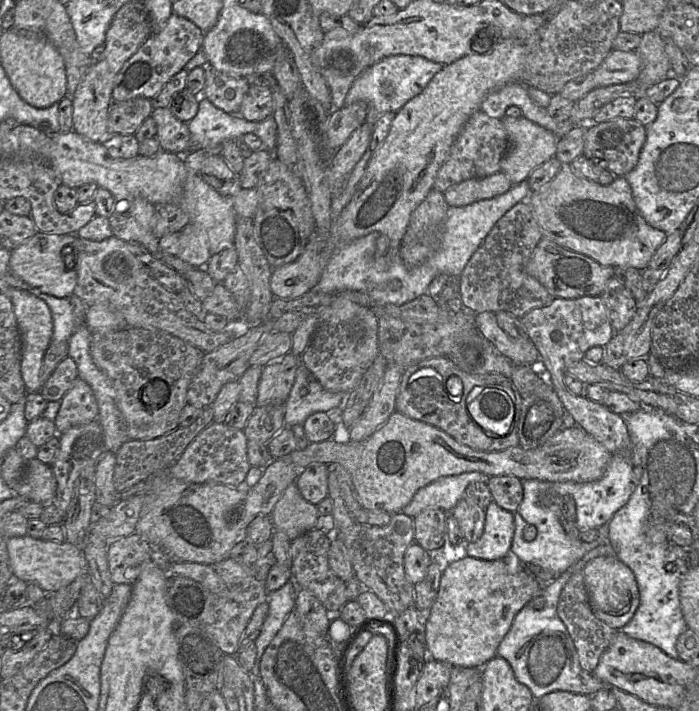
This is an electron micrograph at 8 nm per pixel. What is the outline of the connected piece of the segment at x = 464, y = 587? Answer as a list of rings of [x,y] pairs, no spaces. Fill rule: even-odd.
[[[459,553],[444,562],[437,598],[424,616],[426,648],[429,658],[448,665],[482,668],[497,655],[497,649],[509,632],[518,612],[534,597],[542,594],[543,586],[521,562],[510,555],[505,559],[481,560]]]

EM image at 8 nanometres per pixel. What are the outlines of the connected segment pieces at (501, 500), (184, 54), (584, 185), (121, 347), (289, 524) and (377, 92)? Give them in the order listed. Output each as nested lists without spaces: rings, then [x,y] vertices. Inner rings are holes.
[[[511,475],[490,477],[487,481],[494,502],[512,513],[517,512],[523,500],[522,480]]]
[[[172,12],[166,25],[159,31],[153,31],[123,64],[115,79],[112,101],[122,102],[135,97],[152,99],[201,50],[204,34],[192,21]]]
[[[562,164],[554,179],[528,197],[542,238],[584,254],[604,266],[629,266],[643,271],[667,234],[649,225],[635,204],[632,188],[624,177],[602,186]]]
[[[125,327],[119,330],[91,332],[90,355],[95,365],[113,383],[116,391],[116,404],[126,424],[131,440],[154,439],[176,430],[183,408],[188,404],[187,391],[198,371],[204,352],[192,344],[159,329]],[[153,379],[162,379],[169,387],[169,399],[159,409],[152,409],[140,401],[144,386]]]
[[[295,483],[290,484],[283,492],[281,498],[275,504],[270,514],[274,531],[280,531],[287,535],[289,540],[294,540],[303,533],[313,530],[319,516],[316,505],[308,502],[300,493]]]
[[[392,55],[385,57],[367,68],[355,79],[346,95],[345,106],[362,100],[369,106],[373,106],[379,115],[385,112],[396,113],[409,100],[421,93],[435,74],[443,69],[443,66],[443,64],[416,55]],[[385,81],[393,84],[394,94],[392,96],[385,96],[381,92],[381,85]]]

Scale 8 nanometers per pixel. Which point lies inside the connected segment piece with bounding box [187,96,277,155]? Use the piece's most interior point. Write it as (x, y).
(211, 126)

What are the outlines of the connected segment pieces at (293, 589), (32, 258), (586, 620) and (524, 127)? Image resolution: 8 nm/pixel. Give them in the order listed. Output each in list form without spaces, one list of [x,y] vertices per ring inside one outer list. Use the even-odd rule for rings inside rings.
[[[291,579],[281,588],[267,593],[266,601],[269,605],[269,610],[261,631],[254,641],[256,658],[252,669],[248,672],[251,676],[260,677],[260,660],[262,655],[282,627],[289,613],[295,609],[298,589],[294,580]]]
[[[37,233],[11,251],[10,271],[24,282],[57,298],[69,298],[77,283],[76,266],[65,267],[62,250],[77,238],[77,234]]]
[[[581,560],[568,571],[571,571],[571,575],[560,594],[557,611],[573,640],[581,667],[586,672],[593,673],[617,630],[599,620],[592,612]]]
[[[504,116],[501,120],[508,134],[509,149],[501,160],[500,171],[516,185],[556,155],[559,138],[523,116]]]

